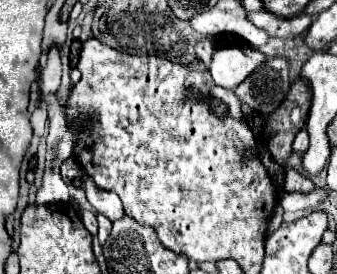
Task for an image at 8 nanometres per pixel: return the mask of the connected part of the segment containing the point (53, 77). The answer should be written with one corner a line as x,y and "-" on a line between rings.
50,46
48,48
48,64
44,68
42,80
40,80
40,90
44,94
56,92
60,88
60,50
58,46

